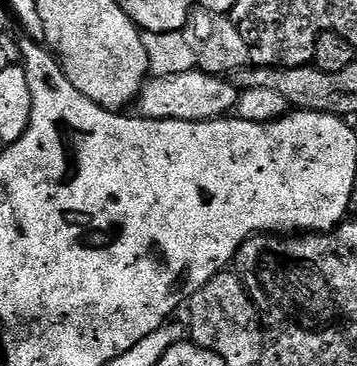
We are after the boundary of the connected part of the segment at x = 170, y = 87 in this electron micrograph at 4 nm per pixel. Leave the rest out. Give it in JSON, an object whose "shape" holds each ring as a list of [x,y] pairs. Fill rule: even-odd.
{"shape":[[[195,67],[179,75],[150,76],[140,86],[135,106],[140,116],[156,121],[211,121],[224,118],[228,109],[229,112],[236,110],[238,92],[238,86],[232,80]]]}

